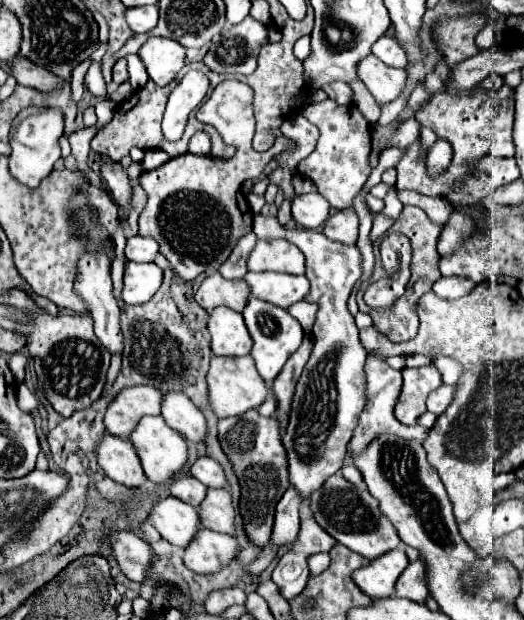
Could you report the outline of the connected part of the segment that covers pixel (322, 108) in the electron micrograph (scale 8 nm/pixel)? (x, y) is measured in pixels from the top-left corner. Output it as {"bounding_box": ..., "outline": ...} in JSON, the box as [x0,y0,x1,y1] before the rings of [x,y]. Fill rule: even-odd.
{"bounding_box":[298,98,371,208],"outline":[[[329,98],[323,102],[311,102],[303,116],[315,126],[323,126],[323,140],[317,142],[317,150],[299,163],[298,171],[313,181],[319,194],[325,196],[333,208],[349,208],[371,174],[367,160],[371,152],[371,126],[355,106],[339,106]],[[320,150],[323,150],[323,156],[320,156]]]}

